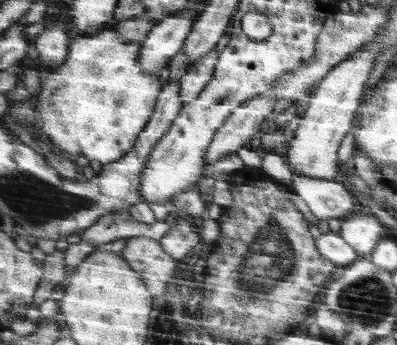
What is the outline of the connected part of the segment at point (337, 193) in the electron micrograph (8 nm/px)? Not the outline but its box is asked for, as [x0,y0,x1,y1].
[292,170,359,220]

